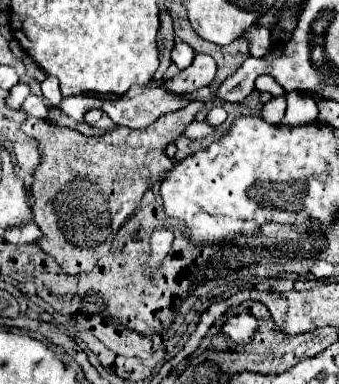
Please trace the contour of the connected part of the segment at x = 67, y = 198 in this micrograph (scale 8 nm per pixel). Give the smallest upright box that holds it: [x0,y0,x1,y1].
[22,101,202,275]

